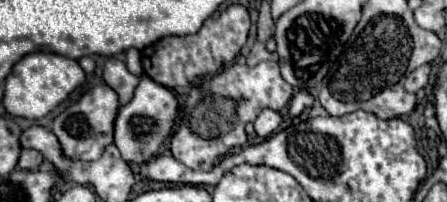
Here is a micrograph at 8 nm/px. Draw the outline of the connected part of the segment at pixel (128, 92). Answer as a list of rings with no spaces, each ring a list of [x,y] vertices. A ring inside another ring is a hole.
[[[110,58],[106,62],[106,66],[104,66],[104,82],[110,84],[118,92],[120,104],[124,106],[124,104],[128,104],[132,100],[140,78],[136,74],[128,72],[128,68],[126,68],[126,64],[122,60]]]

